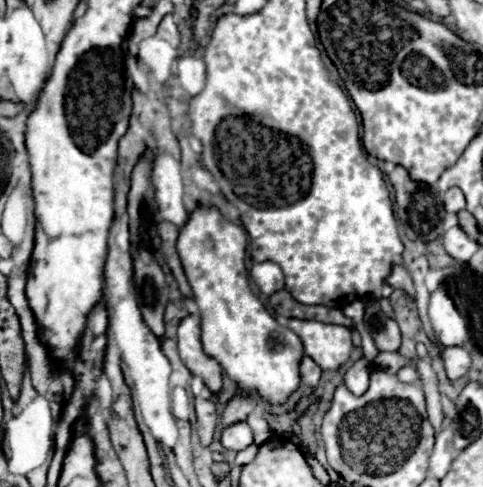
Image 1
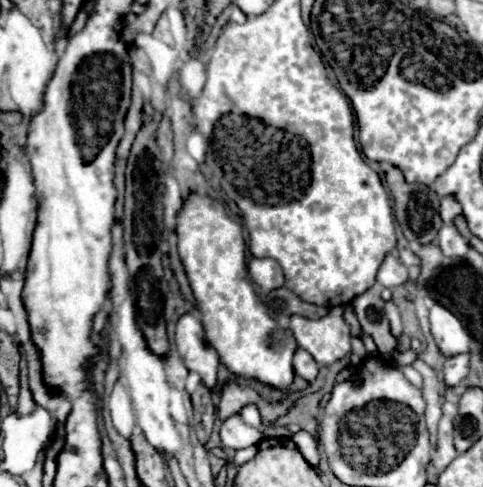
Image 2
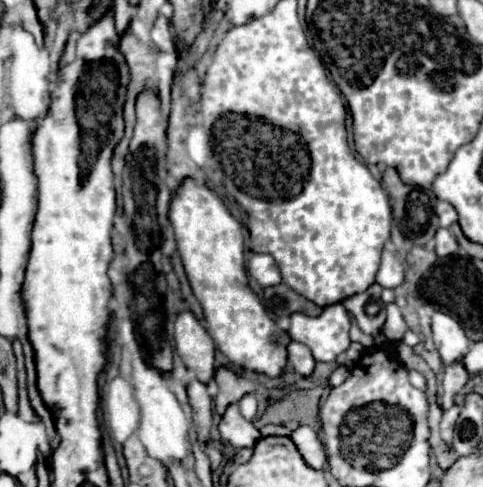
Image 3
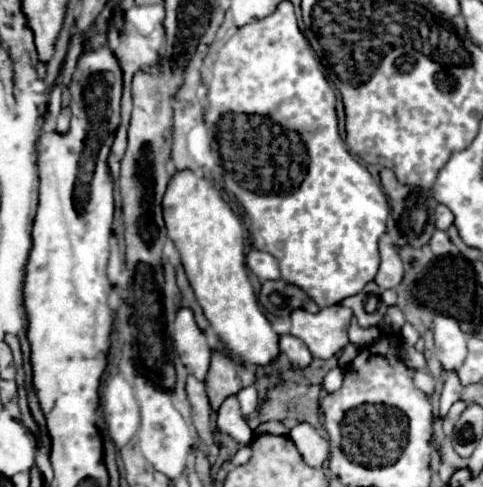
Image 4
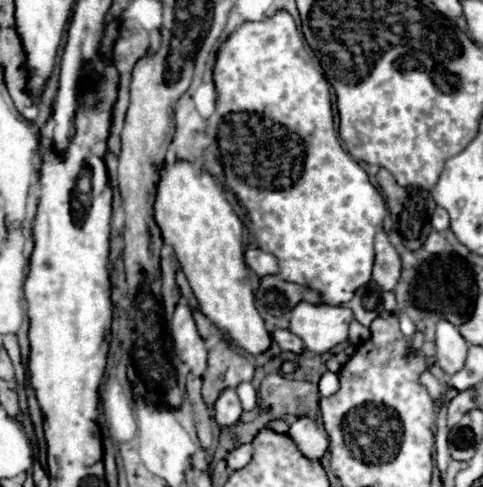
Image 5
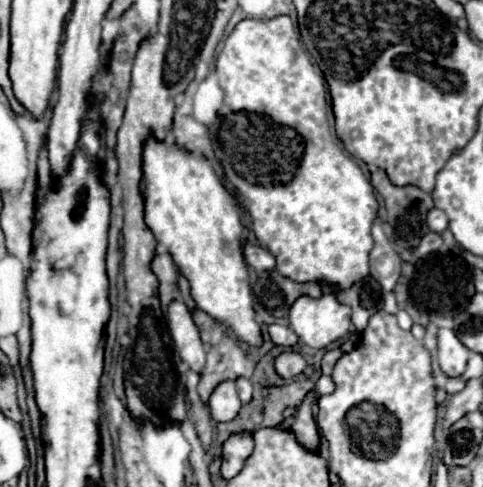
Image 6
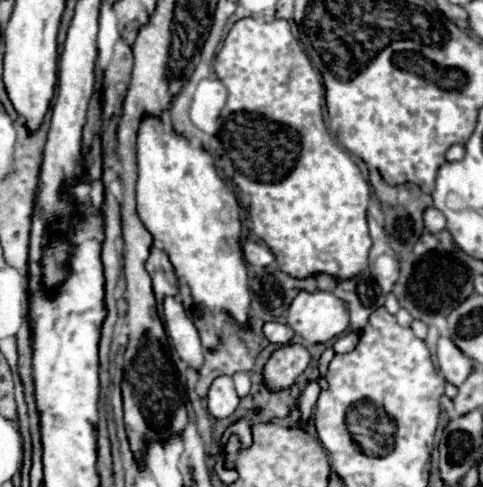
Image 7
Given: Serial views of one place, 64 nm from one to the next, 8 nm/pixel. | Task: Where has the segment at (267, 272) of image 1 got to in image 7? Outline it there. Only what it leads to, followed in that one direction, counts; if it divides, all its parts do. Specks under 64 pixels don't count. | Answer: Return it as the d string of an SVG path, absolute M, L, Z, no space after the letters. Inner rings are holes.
M246 242L246 244L242 246L242 250L244 250L246 262L252 264L252 266L268 266L270 262L274 262L274 256L272 256L270 248L264 246L264 244Z

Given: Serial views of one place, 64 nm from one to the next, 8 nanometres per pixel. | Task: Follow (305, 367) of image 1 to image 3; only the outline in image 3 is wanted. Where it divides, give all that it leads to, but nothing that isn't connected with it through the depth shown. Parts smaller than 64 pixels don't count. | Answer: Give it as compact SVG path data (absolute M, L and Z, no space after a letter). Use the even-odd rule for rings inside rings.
M292 340L288 344L288 362L302 376L310 376L314 370L314 364L316 364L312 352L308 352L308 348L304 348L304 344L300 344L296 340Z

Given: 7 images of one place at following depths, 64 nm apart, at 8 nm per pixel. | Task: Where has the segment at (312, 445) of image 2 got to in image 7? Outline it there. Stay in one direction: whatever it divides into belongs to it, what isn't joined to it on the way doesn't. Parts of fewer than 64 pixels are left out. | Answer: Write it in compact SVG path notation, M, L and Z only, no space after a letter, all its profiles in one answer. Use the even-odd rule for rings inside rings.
M310 380L308 386L304 388L300 400L298 400L298 406L302 410L302 420L308 420L310 414L312 414L312 408L318 400L318 394L320 394L320 386L318 386L318 380Z

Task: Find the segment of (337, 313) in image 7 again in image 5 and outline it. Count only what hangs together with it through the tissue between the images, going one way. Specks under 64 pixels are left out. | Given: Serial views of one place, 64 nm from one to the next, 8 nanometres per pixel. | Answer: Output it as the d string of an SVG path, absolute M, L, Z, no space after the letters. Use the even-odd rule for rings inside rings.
M302 300L292 310L290 332L300 336L308 350L322 354L348 340L350 322L352 310L346 306L308 304Z

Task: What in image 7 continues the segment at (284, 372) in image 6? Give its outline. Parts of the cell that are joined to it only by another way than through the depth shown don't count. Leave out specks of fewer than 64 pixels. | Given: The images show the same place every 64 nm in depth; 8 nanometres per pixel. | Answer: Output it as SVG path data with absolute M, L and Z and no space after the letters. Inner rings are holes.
M288 344L274 350L262 370L264 386L270 392L280 392L284 388L290 388L296 382L296 378L306 370L308 362L310 362L310 352L302 344Z

